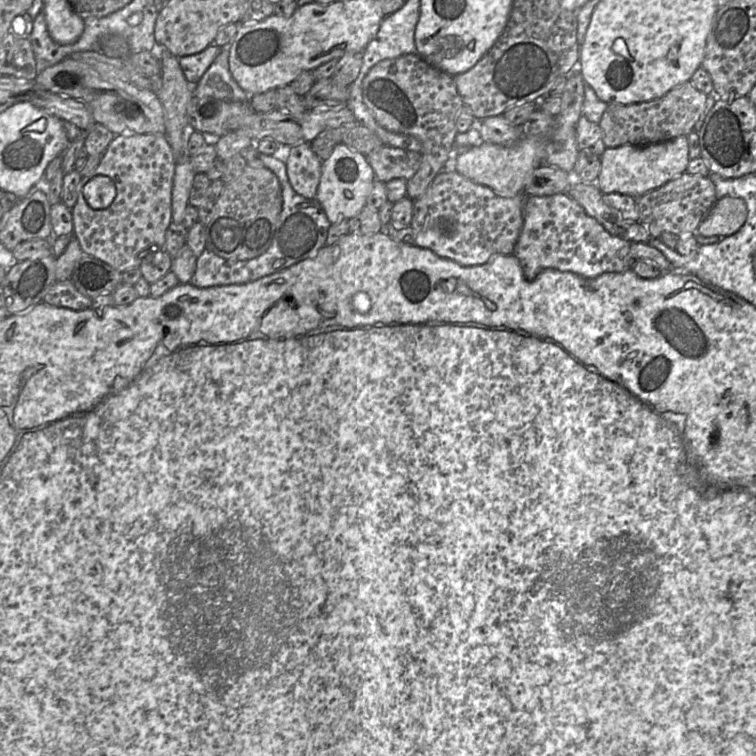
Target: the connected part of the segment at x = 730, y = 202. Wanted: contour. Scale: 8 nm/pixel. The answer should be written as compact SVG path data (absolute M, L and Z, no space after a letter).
M725 196L716 201L698 226L703 236L729 236L736 233L747 218L745 201Z

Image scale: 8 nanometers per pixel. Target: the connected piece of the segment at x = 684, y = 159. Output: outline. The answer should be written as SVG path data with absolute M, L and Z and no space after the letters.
M682 135L646 146L624 144L606 147L600 160L599 190L603 194L620 193L638 198L686 171L690 161L687 136Z

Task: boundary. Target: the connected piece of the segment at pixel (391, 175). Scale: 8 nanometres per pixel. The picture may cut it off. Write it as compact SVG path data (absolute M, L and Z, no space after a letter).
M382 145L364 156L372 167L376 179L383 183L395 178L408 181L421 164L420 152L388 145Z

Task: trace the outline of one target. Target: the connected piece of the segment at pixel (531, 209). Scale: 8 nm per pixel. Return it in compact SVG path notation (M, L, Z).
M566 193L549 196L526 196L524 223L514 247L514 255L528 280L545 270L595 278L605 273L631 270L634 260L631 242L610 234L595 218Z

